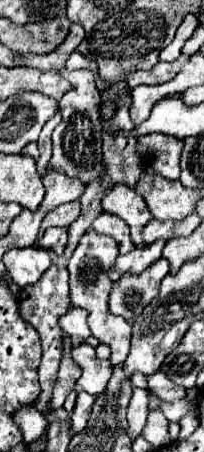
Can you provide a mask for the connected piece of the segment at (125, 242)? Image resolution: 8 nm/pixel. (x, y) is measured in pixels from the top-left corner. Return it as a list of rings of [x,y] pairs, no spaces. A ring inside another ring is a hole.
[[[101,213],[95,221],[93,221],[93,231],[101,233],[101,235],[109,235],[119,243],[119,253],[129,253],[135,249],[135,243],[129,237],[129,227],[125,225],[125,221],[121,221],[119,217]]]

